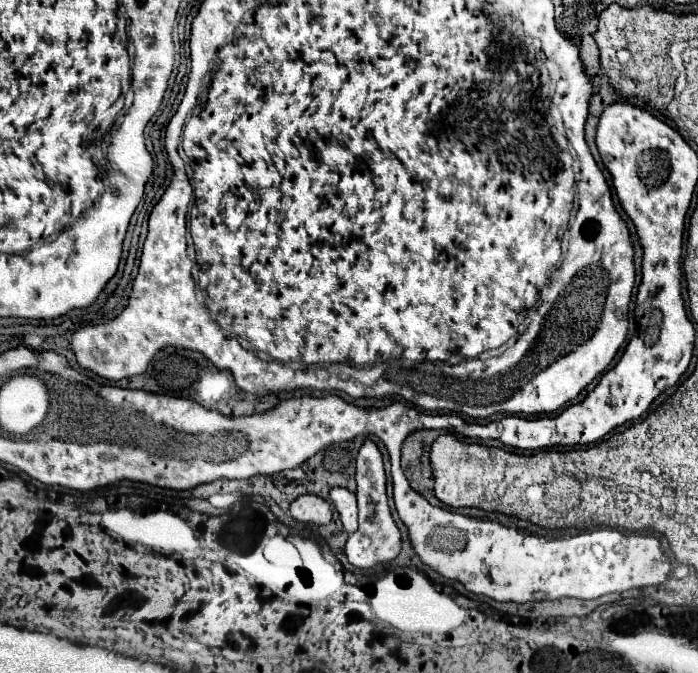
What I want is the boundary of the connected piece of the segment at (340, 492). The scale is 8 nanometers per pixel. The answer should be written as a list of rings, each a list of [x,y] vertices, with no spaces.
[[[335,487],[335,489],[331,489],[329,497],[331,497],[331,503],[335,505],[335,509],[339,511],[345,531],[355,533],[357,531],[357,497],[355,497],[355,493],[351,493],[343,487]]]

